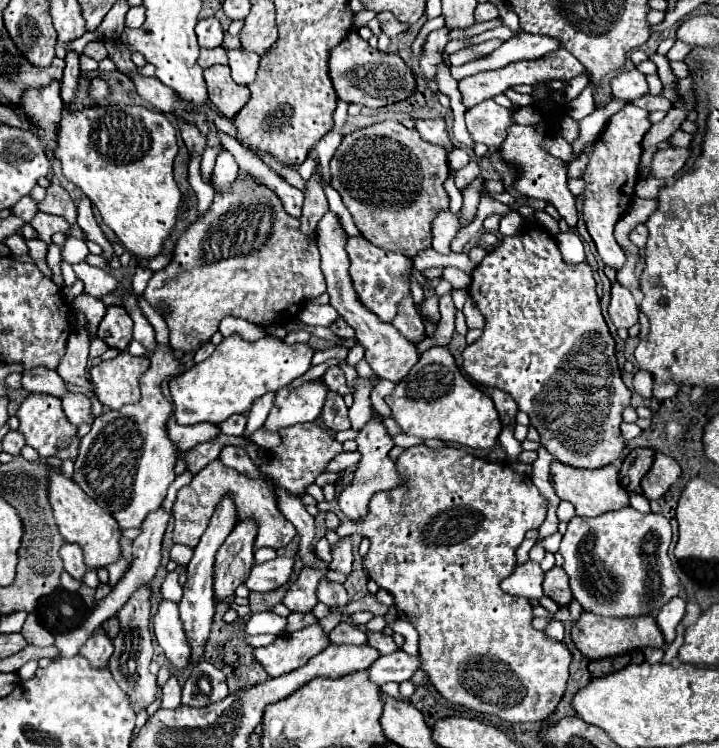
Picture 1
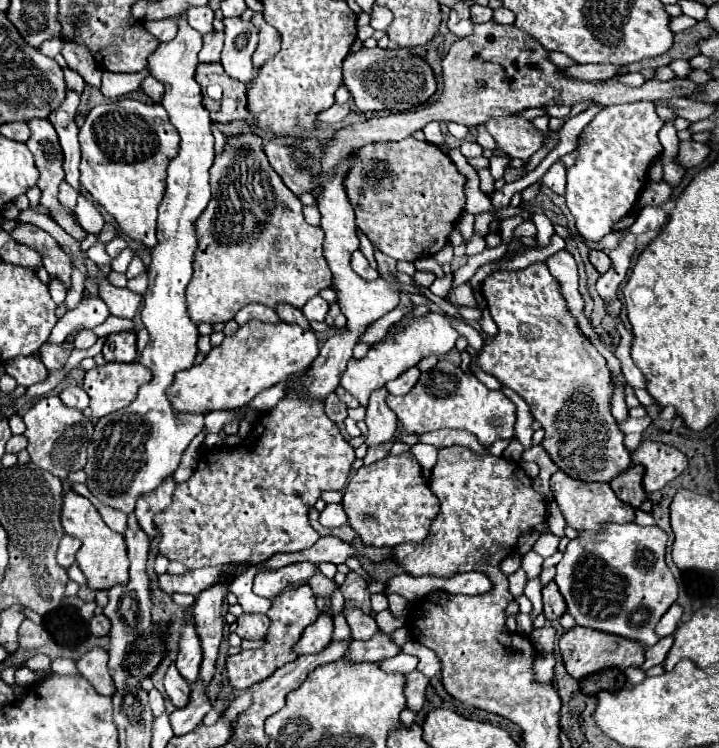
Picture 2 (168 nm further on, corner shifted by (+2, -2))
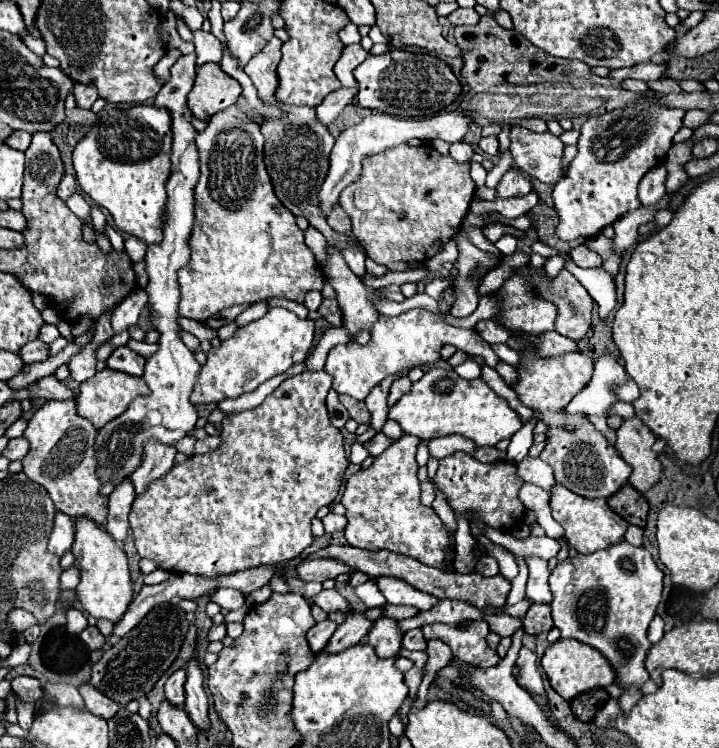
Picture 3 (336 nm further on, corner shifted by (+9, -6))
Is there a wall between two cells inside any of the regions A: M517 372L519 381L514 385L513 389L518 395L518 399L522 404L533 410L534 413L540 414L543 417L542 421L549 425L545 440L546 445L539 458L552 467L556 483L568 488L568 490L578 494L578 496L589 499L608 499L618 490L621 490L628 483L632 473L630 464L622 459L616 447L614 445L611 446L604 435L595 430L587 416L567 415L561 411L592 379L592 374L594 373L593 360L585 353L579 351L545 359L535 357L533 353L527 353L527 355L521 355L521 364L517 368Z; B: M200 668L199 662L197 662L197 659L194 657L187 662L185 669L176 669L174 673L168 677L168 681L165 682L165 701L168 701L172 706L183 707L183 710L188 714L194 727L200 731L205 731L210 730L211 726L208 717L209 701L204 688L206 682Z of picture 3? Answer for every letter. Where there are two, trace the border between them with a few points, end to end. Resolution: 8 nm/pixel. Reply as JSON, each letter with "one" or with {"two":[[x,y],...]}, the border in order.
{"A":"one","B":{"two":[[185,669],[186,679],[184,683],[183,706]]}}

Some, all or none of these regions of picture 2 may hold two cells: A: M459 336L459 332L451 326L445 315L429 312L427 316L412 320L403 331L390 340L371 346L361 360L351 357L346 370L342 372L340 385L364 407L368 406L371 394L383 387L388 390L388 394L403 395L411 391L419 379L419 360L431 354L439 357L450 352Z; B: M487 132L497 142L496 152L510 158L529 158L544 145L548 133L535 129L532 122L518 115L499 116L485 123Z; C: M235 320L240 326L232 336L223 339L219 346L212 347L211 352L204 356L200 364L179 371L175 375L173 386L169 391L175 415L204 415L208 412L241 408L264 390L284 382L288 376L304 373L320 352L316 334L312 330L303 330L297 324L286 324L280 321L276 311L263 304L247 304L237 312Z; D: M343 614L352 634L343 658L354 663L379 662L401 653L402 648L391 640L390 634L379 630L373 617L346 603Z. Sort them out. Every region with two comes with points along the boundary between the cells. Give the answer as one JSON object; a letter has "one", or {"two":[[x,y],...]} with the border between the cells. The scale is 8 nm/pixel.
{"A":{"two":[[416,365],[408,367],[383,386]]},"B":"one","C":{"two":[[279,320],[274,324],[253,318],[240,325]]},"D":{"two":[[380,631],[365,640],[352,639]]}}

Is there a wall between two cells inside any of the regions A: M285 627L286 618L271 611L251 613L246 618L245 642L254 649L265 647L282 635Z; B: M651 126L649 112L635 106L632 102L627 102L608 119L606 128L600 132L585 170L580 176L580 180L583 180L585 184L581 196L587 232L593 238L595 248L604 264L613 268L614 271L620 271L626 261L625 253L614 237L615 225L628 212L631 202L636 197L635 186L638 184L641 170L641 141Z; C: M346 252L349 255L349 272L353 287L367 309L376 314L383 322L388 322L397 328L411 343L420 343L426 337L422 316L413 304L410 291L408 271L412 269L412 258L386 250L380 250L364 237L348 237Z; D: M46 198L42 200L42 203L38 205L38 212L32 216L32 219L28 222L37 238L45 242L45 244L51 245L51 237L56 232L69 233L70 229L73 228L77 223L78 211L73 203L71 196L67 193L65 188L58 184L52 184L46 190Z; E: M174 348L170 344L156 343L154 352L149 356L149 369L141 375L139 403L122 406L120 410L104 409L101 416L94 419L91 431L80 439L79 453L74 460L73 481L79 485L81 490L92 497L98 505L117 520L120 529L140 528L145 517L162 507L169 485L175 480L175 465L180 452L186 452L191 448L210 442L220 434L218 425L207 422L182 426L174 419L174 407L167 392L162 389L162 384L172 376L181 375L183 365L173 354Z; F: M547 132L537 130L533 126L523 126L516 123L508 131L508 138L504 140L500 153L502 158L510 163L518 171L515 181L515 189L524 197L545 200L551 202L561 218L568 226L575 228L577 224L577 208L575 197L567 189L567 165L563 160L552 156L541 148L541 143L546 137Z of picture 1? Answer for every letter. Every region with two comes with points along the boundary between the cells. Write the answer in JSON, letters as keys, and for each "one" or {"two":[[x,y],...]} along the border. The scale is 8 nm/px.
{"A":{"two":[[246,635],[265,633],[277,635]]},"B":"one","C":{"two":[[409,290],[398,302],[396,313],[391,322]]},"D":{"two":[[38,211],[41,210],[60,216],[71,227]]},"E":{"two":[[172,413],[167,422],[167,432],[180,451]]},"F":"one"}

